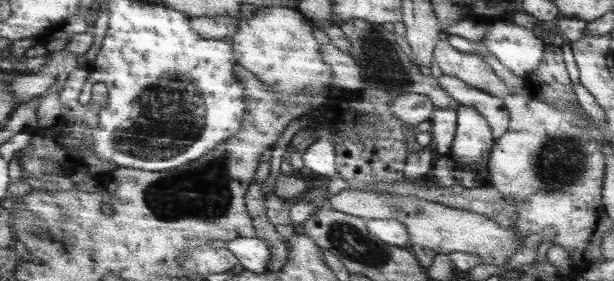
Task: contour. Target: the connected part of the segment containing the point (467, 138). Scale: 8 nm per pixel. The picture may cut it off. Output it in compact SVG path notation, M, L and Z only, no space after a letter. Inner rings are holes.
M461 106L459 108L459 128L457 128L457 138L453 144L453 150L449 156L441 156L437 166L435 166L435 176L439 186L465 186L465 188L479 188L491 186L491 174L489 174L489 164L491 164L491 154L493 148L497 146L497 138L493 136L493 126L489 126L489 120L481 116L475 108Z

